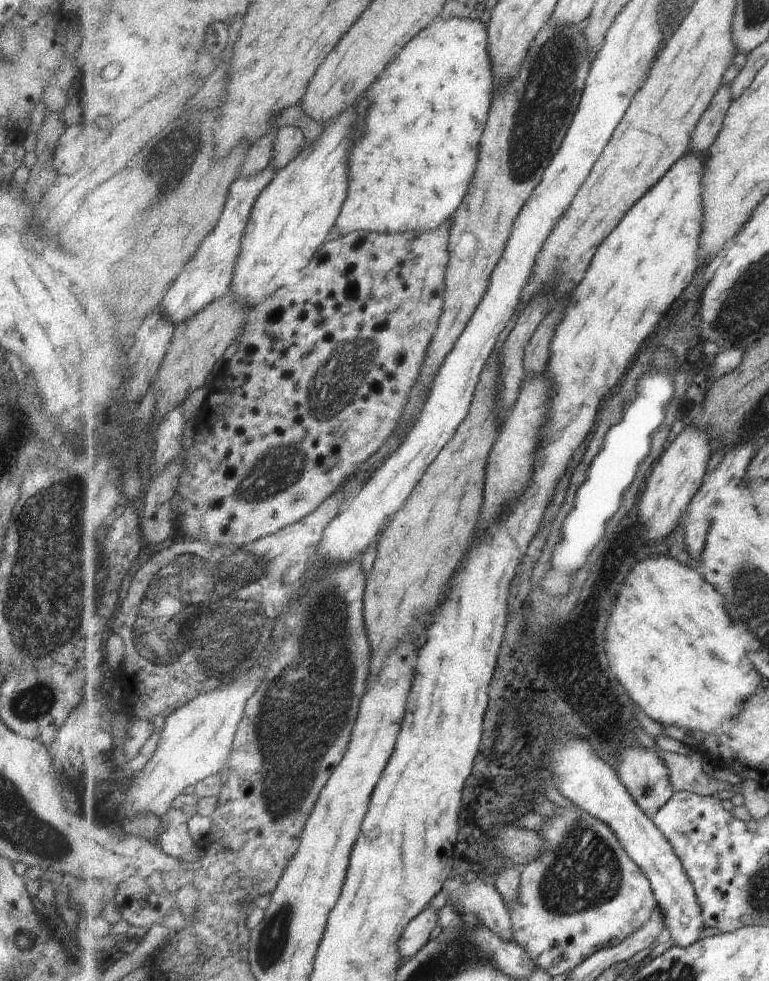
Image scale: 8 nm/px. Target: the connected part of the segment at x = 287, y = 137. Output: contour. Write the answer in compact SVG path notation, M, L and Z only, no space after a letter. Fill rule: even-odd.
M283 125L279 128L274 138L273 158L270 162L275 173L293 162L304 151L306 144L304 134L299 128L291 125Z

